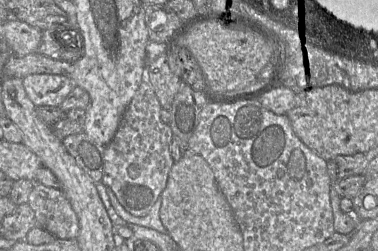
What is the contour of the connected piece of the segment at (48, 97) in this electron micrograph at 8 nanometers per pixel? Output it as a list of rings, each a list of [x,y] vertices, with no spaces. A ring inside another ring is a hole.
[[[30,74],[24,77],[23,86],[35,106],[59,107],[76,85],[65,74]]]

